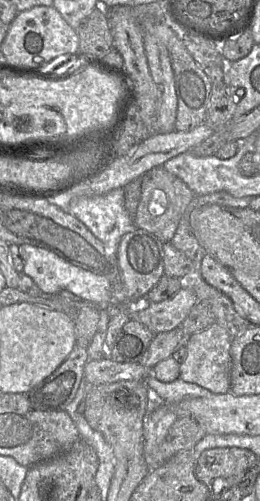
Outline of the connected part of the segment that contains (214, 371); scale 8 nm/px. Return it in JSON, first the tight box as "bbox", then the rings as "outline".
{"bbox":[179,323,231,394],"outline":[[[214,323],[209,328],[186,339],[187,356],[180,364],[179,379],[201,386],[213,394],[225,394],[231,388],[231,341],[229,333]]]}

